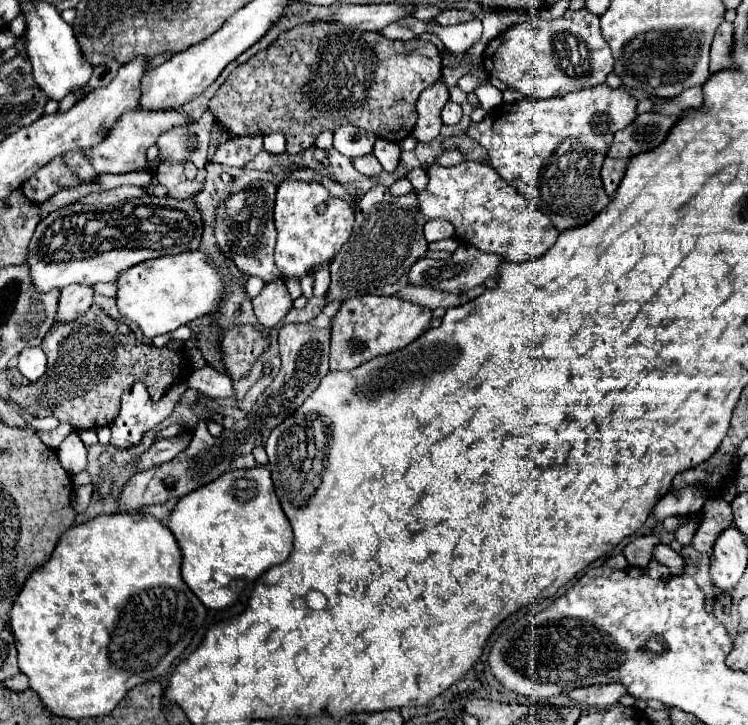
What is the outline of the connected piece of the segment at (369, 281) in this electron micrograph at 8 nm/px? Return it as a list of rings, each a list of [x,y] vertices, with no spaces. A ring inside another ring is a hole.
[[[372,185],[372,189],[358,203],[356,225],[352,237],[344,243],[338,255],[330,263],[332,283],[326,291],[328,301],[346,301],[352,297],[376,293],[386,285],[396,283],[408,269],[422,257],[426,257],[428,243],[422,237],[424,219],[418,211],[416,195],[392,197],[386,185]]]

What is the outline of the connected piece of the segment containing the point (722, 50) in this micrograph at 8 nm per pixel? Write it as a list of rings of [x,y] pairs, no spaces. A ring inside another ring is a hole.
[[[724,21],[720,29],[716,29],[716,37],[712,41],[712,51],[710,51],[710,73],[716,73],[718,69],[724,69],[730,65],[728,53],[732,47],[732,23]]]

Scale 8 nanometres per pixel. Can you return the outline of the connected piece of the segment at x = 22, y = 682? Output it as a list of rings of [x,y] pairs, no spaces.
[[[18,673],[16,677],[8,679],[4,685],[6,685],[8,689],[12,689],[12,691],[24,691],[24,689],[30,689],[30,681],[28,681],[28,677],[26,677],[24,673]]]

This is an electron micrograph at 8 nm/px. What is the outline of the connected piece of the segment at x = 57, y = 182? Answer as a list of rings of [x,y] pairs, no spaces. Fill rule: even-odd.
[[[56,157],[46,167],[38,169],[36,175],[32,175],[22,185],[22,191],[30,201],[42,203],[42,201],[50,199],[58,191],[58,187],[72,187],[76,183],[78,183],[76,177],[72,173],[68,173],[68,169],[64,169],[62,157]]]

